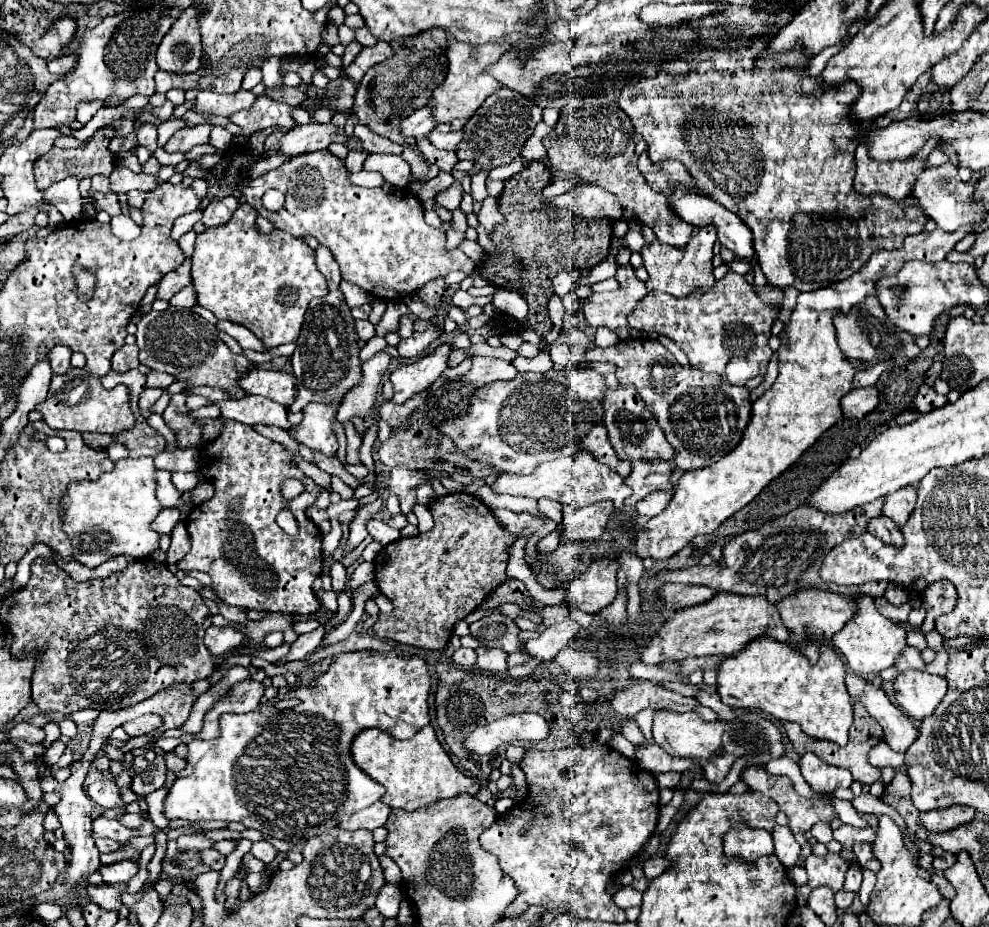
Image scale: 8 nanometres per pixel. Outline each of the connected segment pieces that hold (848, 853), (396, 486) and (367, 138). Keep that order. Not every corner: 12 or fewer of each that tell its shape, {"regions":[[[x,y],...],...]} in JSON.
{"regions":[[[842,824],[834,830],[834,840],[844,846],[842,856],[852,860],[852,844],[872,842],[876,830],[872,826],[854,828]],[[392,468],[388,490],[400,498],[402,514],[416,504],[416,488],[432,480],[424,470]],[[358,124],[354,136],[366,152],[402,154],[404,146]]]}

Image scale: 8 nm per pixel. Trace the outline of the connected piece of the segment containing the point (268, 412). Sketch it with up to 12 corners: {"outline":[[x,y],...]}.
{"outline":[[246,396],[218,402],[222,416],[288,430],[286,408]]}

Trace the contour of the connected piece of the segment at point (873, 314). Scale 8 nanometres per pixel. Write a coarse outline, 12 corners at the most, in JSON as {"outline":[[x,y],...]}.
{"outline":[[876,296],[832,318],[846,358],[902,366],[920,354]]}

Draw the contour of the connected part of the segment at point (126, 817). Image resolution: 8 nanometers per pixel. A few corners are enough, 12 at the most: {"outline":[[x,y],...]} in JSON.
{"outline":[[124,812],[118,818],[126,828],[140,828],[144,818],[140,814]]}

